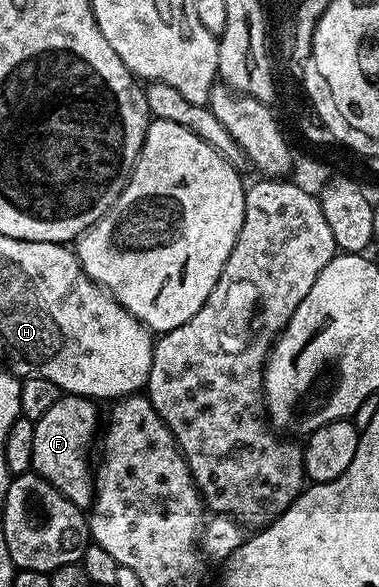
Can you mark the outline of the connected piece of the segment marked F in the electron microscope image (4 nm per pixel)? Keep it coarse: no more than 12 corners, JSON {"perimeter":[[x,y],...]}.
{"perimeter":[[64,394],[34,421],[32,471],[83,510],[99,405]]}

